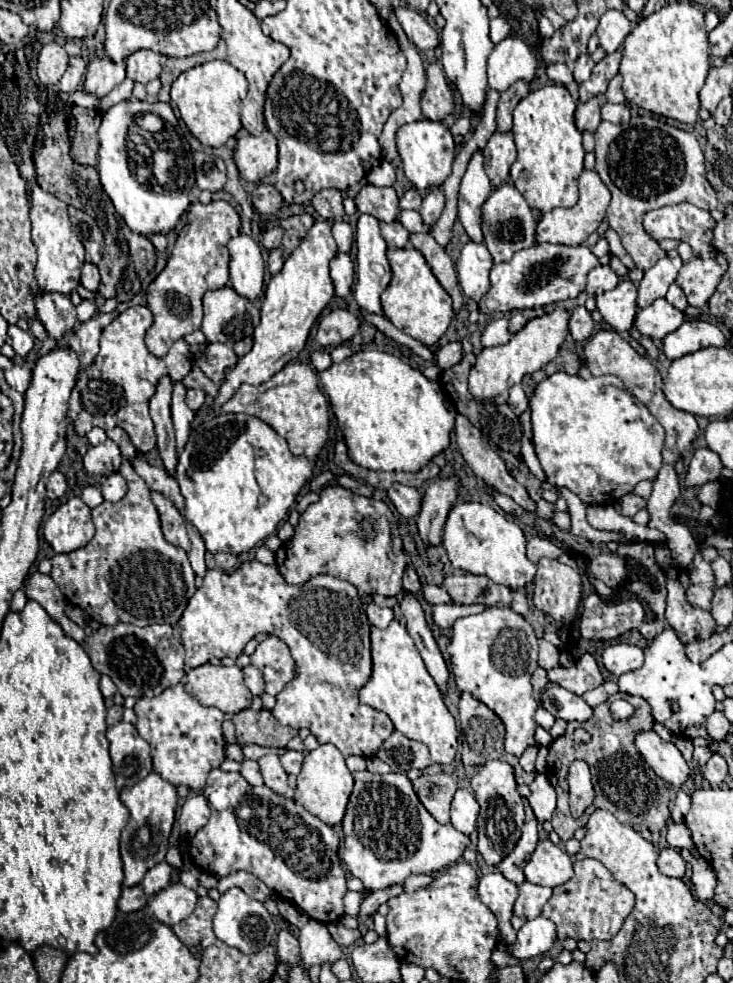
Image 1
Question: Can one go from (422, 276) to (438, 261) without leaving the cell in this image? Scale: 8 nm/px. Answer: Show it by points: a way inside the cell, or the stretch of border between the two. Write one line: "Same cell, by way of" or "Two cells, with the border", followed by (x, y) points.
Two cells, with the border (409, 244), (423, 254), (423, 258), (427, 261), (429, 268), (431, 268), (437, 280), (439, 280), (439, 284), (451, 296), (456, 313)

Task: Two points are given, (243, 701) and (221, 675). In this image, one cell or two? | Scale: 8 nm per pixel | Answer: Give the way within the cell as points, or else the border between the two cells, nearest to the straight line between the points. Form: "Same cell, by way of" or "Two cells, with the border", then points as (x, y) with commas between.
Same cell, by way of (227, 692)

